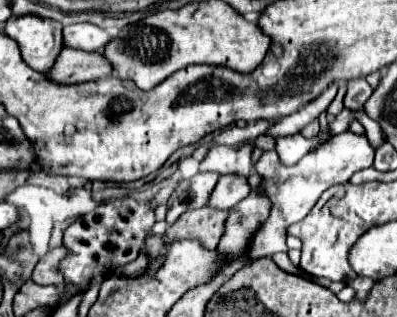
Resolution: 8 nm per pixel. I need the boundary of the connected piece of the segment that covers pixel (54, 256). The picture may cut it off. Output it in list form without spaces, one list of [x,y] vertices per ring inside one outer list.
[[[57,247],[47,251],[33,271],[33,281],[39,285],[59,285],[63,283],[63,275],[59,275],[59,263],[67,255],[65,247]]]

